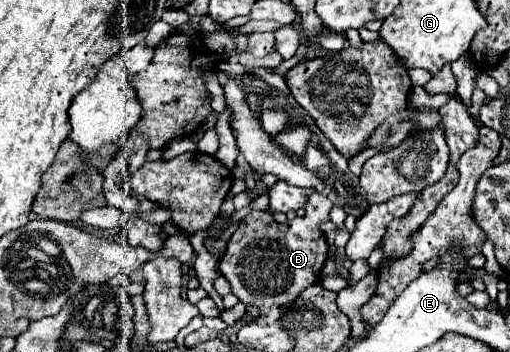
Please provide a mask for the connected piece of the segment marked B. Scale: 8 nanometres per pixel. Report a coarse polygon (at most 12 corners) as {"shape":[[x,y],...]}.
{"shape":[[312,193],[304,217],[250,211],[218,271],[250,307],[280,309],[328,259]]}

